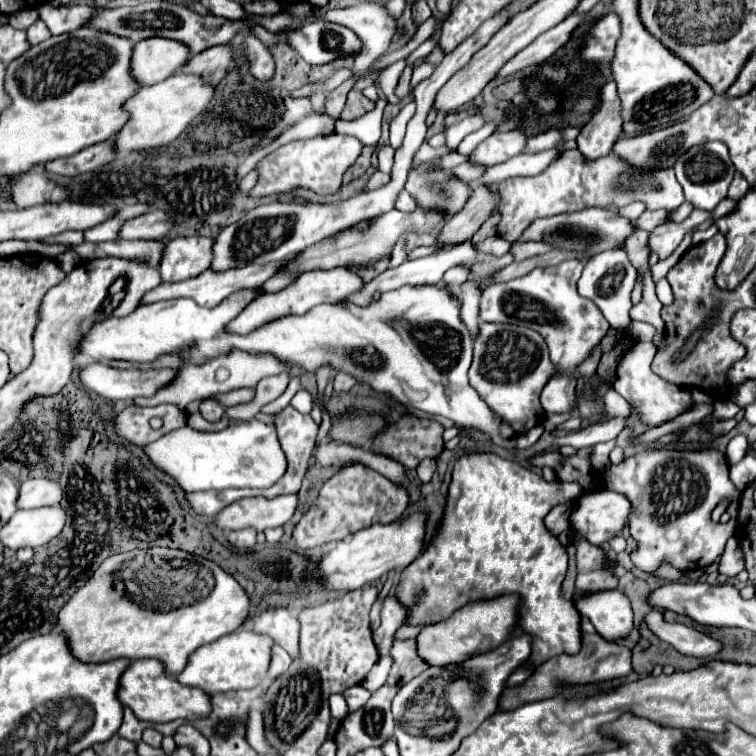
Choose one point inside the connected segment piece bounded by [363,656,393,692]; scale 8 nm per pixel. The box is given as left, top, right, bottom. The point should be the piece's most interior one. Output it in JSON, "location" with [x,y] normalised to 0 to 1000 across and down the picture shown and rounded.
{"location":[501,889]}

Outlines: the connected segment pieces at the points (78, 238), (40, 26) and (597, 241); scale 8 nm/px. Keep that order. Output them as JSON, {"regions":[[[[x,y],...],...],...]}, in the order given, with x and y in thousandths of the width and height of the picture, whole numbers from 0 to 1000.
{"regions":[[[[87,306],[75,312],[69,312],[58,317],[52,317],[60,323],[87,323],[87,324],[104,324],[111,320],[111,310],[108,306]]],[[[49,26],[46,32],[41,32],[41,34],[36,37],[36,56],[38,56],[41,61],[49,61],[49,58],[60,56],[65,48],[67,48],[67,42],[65,42],[65,37],[60,34],[57,26]]],[[[771,275],[766,280],[747,280],[726,288],[708,291],[692,310],[692,317],[716,317],[716,320],[731,320],[734,328],[750,331],[750,333],[766,333],[776,341],[798,333],[798,331],[816,331],[827,317],[837,310],[837,299],[829,288],[819,286],[816,278],[808,275]]]]}

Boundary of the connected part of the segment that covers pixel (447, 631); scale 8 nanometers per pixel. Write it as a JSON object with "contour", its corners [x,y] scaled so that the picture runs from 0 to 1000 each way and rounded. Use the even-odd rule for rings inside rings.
{"contour":[[[660,788],[652,794],[623,796],[602,807],[591,820],[562,828],[552,839],[552,865],[570,881],[591,881],[599,876],[615,876],[615,870],[649,862],[663,854],[676,833],[684,825],[687,791],[684,788]]]}

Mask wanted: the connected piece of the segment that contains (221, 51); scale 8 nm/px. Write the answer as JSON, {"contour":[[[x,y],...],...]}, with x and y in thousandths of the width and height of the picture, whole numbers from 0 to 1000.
{"contour":[[[279,61],[263,71],[255,71],[242,87],[242,98],[258,98],[269,103],[274,111],[287,111],[300,98],[300,87],[306,87],[308,71],[303,61]]]}

